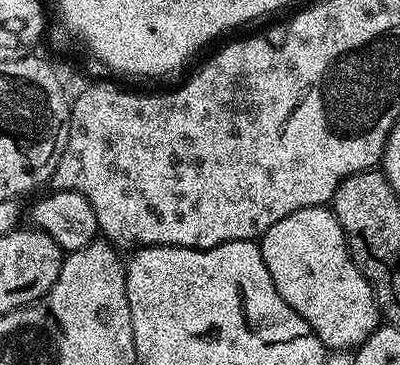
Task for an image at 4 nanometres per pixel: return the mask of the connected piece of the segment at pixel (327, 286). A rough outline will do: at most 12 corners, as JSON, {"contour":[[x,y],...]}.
{"contour":[[329,207],[261,236],[280,298],[327,349],[379,327],[374,290]]}

